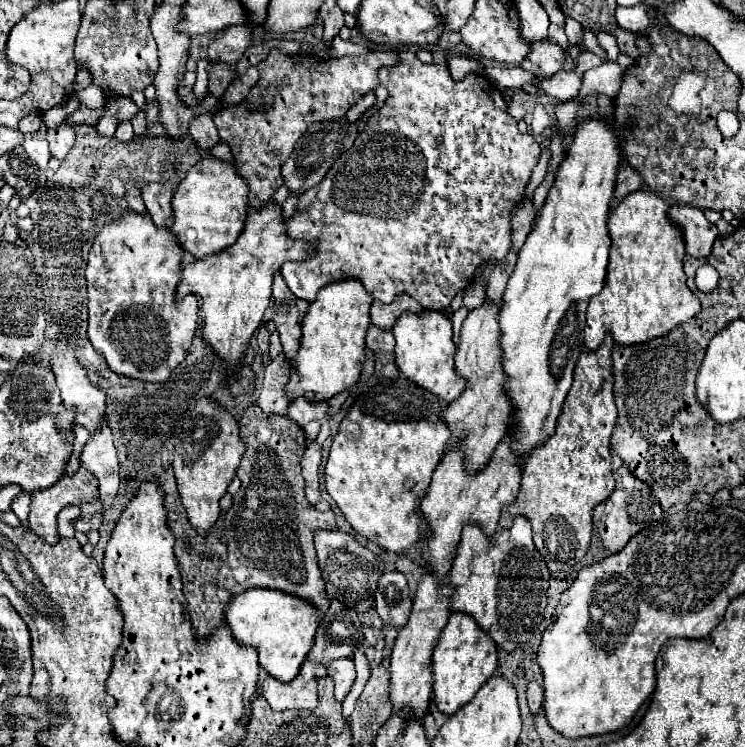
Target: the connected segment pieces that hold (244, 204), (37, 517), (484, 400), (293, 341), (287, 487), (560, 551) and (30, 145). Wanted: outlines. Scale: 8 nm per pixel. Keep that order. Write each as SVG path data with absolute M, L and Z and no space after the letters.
M202 157L192 165L186 177L180 181L172 199L174 223L172 231L180 245L194 257L206 257L232 245L244 229L248 215L248 181L238 173L234 161L222 161L218 157Z
M80 467L74 475L64 475L56 485L40 489L32 497L30 505L30 531L50 545L56 545L60 536L57 519L60 509L66 505L82 505L96 499L96 479L88 469Z
M484 299L484 303L468 313L462 325L462 335L460 335L460 347L456 353L456 371L466 377L468 385L466 391L452 401L442 417L452 429L452 439L448 443L454 445L462 435L464 435L464 451L466 451L466 461L468 469L476 471L484 467L494 451L494 447L500 443L500 439L506 435L506 425L510 421L510 397L504 389L506 381L506 371L502 367L502 347L500 347L500 305Z
M276 273L276 277L274 277L272 299L274 299L272 321L276 323L276 329L280 333L284 355L292 361L296 357L298 349L300 349L302 319L306 317L306 311L308 311L310 303L296 297L294 293L290 293L290 289L286 287L280 273Z
M254 403L244 409L240 419L240 437L246 445L238 467L242 487L234 495L232 507L224 517L228 559L222 573L218 573L218 587L232 593L242 593L252 587L280 589L300 595L320 611L326 611L330 599L318 571L312 537L318 529L336 529L336 517L334 511L322 513L306 499L304 477L300 471L306 433L296 421L284 415L264 415Z
M608 333L596 351L584 351L580 355L574 369L574 383L566 395L562 413L556 421L556 431L552 437L548 437L548 441L532 449L532 453L524 461L520 493L512 503L508 503L502 509L502 515L500 515L500 527L504 529L512 525L512 519L516 515L526 515L530 519L532 531L534 531L534 545L544 557L552 573L558 573L576 565L586 555L590 545L590 535L592 535L592 509L598 503L606 501L614 491L614 477L610 471L610 459L612 459L610 439L616 425L616 405L612 397L612 385L614 385L612 347L614 347L614 339Z
M26 137L24 149L26 149L28 157L30 157L40 169L48 169L50 149L48 149L48 143L46 143L44 139L32 139L32 137Z

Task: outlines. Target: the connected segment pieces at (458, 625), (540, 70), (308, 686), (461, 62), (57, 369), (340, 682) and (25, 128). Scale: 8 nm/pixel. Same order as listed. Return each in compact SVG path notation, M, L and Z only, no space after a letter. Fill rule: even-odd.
M452 613L448 625L444 627L438 645L432 655L432 671L434 671L434 701L440 711L446 715L456 713L462 705L466 705L476 691L488 681L498 667L498 647L492 637L484 633L484 629L472 621L466 613Z
M542 39L542 41L530 43L530 53L526 55L522 67L532 71L538 79L544 79L560 71L564 61L566 61L566 51L558 43L550 39Z
M304 661L300 673L288 683L280 683L268 675L262 681L262 695L274 711L314 709L318 703L318 679L324 675L324 665L312 665L310 661Z
M452 57L450 61L448 61L448 67L450 67L450 73L452 73L452 77L456 77L456 79L460 79L460 77L464 77L466 73L482 73L482 63L480 61L476 61L476 59L470 59L470 57Z
M58 343L52 353L52 371L56 375L56 385L62 391L64 405L76 409L74 423L82 425L92 435L98 433L106 417L106 395L86 379L86 371L64 343Z
M344 657L333 661L327 668L327 673L336 683L336 697L338 697L338 701L344 701L344 697L350 693L352 683L356 679L353 659Z
M32 115L32 117L24 117L24 121L20 121L20 131L22 133L30 133L30 131L38 131L42 127L40 115Z

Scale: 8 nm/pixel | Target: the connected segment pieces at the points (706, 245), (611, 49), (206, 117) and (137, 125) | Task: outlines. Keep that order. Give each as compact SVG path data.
M674 205L670 209L672 221L676 221L684 231L686 253L692 257L710 257L712 245L718 237L716 225L712 225L704 213L692 205Z
M603 31L597 33L596 36L599 45L606 51L607 61L615 62L620 53L615 36Z
M202 113L196 119L192 119L190 135L198 145L202 145L206 149L210 149L214 143L218 143L218 129L212 121L212 113Z
M138 111L138 113L130 119L130 123L132 123L132 127L134 127L136 137L140 137L140 135L146 131L146 125L148 125L148 121L146 121L146 113L144 113L144 111Z

